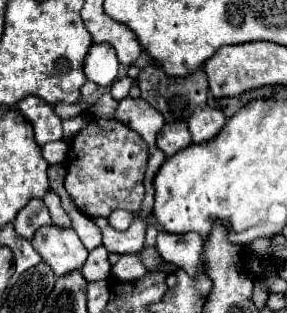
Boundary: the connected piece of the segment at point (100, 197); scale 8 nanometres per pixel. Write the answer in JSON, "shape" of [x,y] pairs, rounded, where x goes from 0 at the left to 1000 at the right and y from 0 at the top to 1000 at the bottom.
{"shape":[[[300,323],[272,329],[195,329],[188,355],[216,380],[258,380],[307,367],[300,399],[251,438],[230,502],[230,578],[223,597],[251,629],[258,655],[307,693],[376,693],[404,668],[474,681],[502,629],[502,553],[523,508],[509,450],[411,380],[314,374],[321,335]]]}

